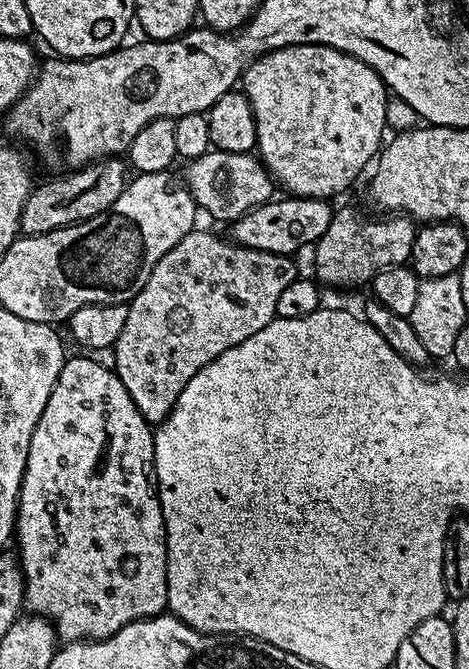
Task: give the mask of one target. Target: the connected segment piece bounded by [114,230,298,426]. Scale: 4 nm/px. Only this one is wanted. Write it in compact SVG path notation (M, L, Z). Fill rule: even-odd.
M193 230L186 234L174 250L167 252L156 263L150 278L146 278L146 286L142 286L139 294L128 304L126 326L122 326L122 334L118 334L114 345L116 376L122 386L126 386L126 394L130 394L142 418L153 426L159 426L167 418L174 402L178 402L178 394L186 390L186 382L190 382L202 366L218 358L218 354L230 350L230 346L246 342L250 334L258 334L262 326L277 319L276 307L282 290L298 279L291 256L243 248L231 239L223 240L212 232L200 231Z

